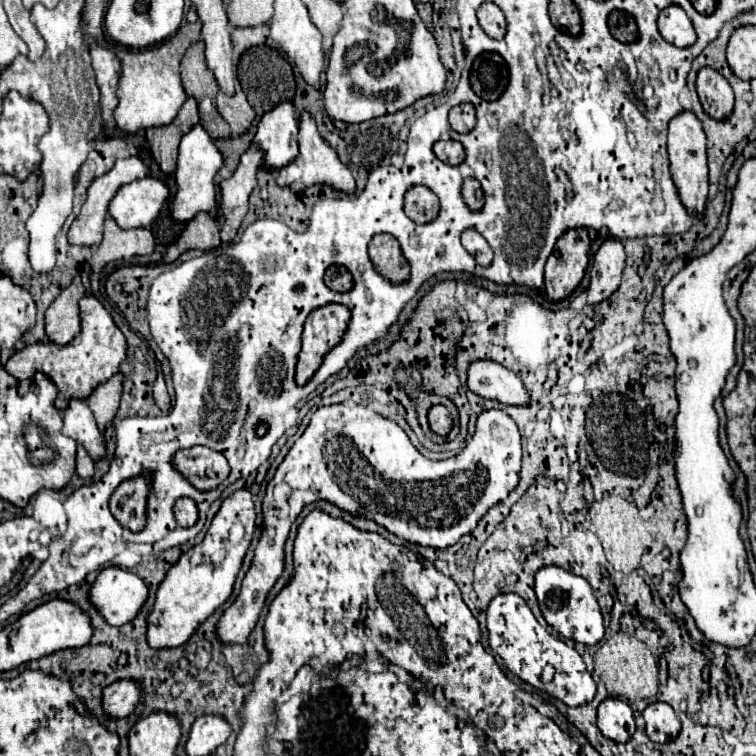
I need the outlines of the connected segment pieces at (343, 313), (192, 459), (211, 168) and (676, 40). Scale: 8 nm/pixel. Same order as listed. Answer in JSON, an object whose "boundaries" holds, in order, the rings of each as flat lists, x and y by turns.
{"boundaries":[[[328,303,314,309,304,323,302,351,296,365,296,383,304,385,320,367,324,355,342,339,350,321,346,305]],[[190,447,176,451,172,457,172,467,176,467,176,471,180,471,184,479,188,479,188,483,198,491,216,489,230,473,226,457,208,447]],[[202,125,192,127,182,141,178,151,178,167,176,167,176,185,178,193,170,205,172,217,176,221,190,221,198,211,212,211,216,207,216,189,214,189,214,175,222,167,222,155,216,149,210,135,204,131]],[[676,5,666,7,664,11,660,11,658,31,668,43,672,43,676,47,690,47,696,41,696,31,692,27,692,21]]]}

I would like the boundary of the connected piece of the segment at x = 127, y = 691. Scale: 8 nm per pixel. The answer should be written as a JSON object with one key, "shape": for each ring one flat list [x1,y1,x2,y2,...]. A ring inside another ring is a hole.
{"shape":[[130,679,116,681,104,687,102,691,102,707,110,719,128,717,138,703,140,703,140,691,136,683]]}

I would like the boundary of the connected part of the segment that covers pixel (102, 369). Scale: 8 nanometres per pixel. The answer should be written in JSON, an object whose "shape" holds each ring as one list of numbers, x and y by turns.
{"shape":[[86,295,80,301,80,317,82,317,82,331,66,345,56,343,34,343,26,345,8,359,6,371,20,379,18,393,24,395,30,387,32,375,36,371,46,373,58,387,58,393,62,399,86,399,96,385,108,381,112,375,120,371,120,363,126,359,126,337,116,327,112,315,104,309,104,305,92,297]]}

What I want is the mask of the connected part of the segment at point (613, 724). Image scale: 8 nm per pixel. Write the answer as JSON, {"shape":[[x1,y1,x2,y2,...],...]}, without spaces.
{"shape":[[616,697,604,699,598,705,598,729,602,731,604,737,626,743,636,731,634,715,628,703]]}

